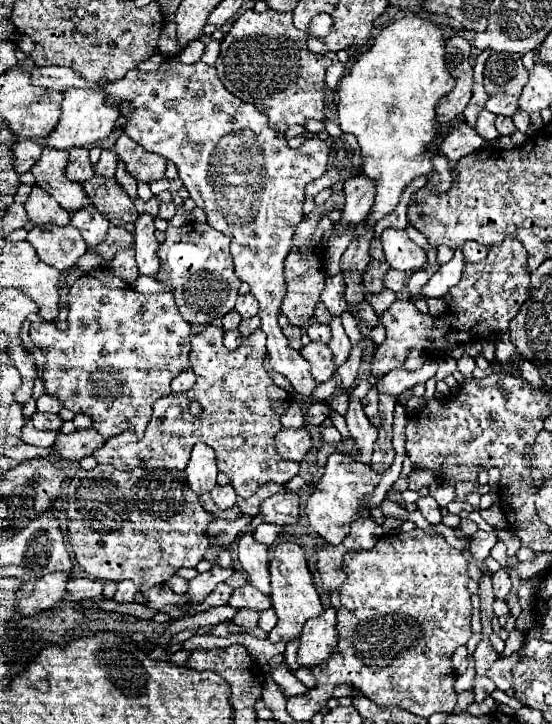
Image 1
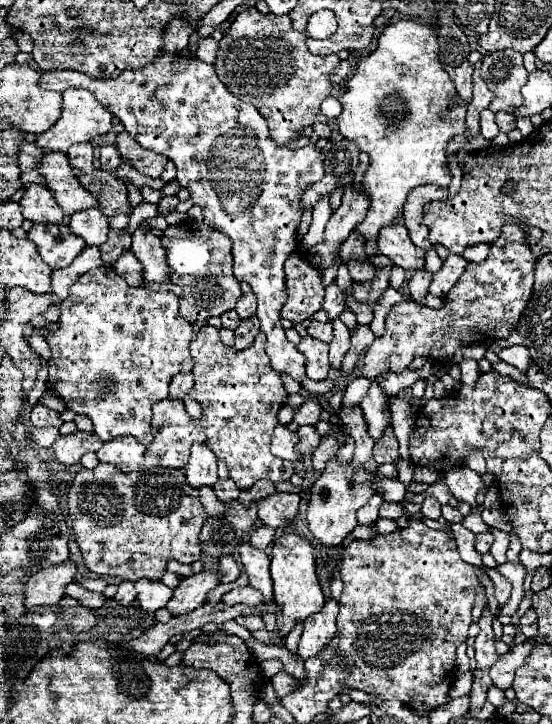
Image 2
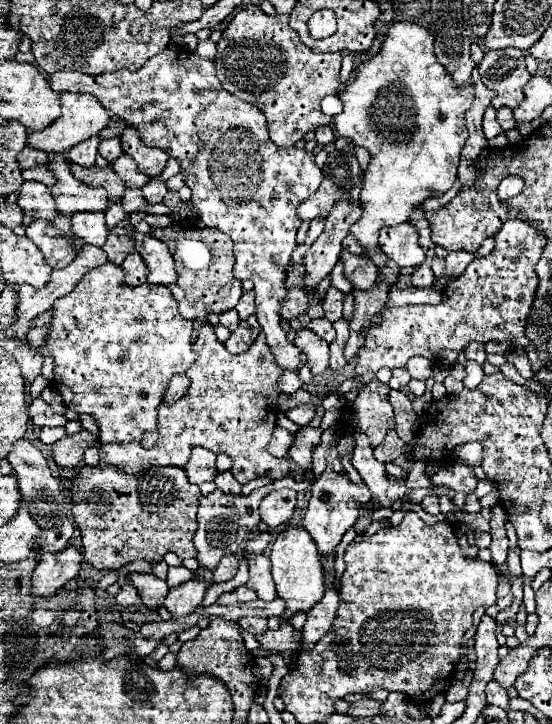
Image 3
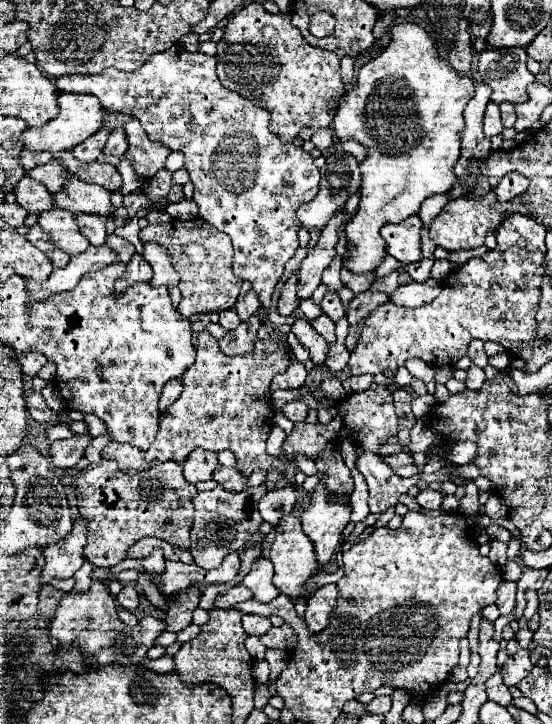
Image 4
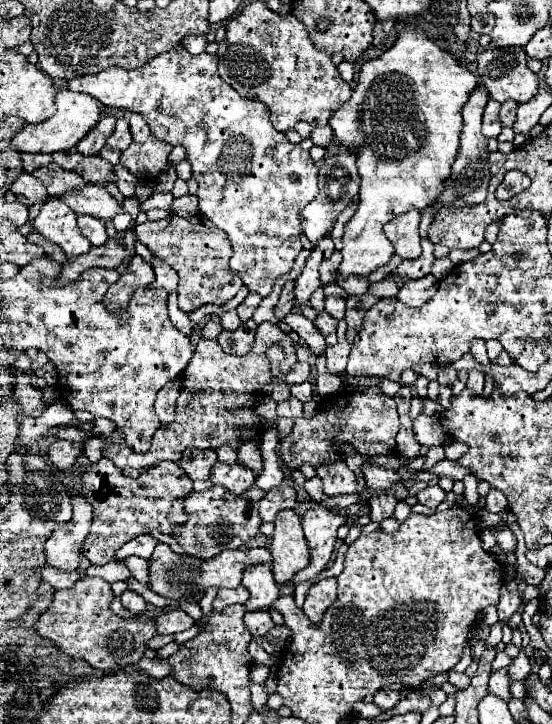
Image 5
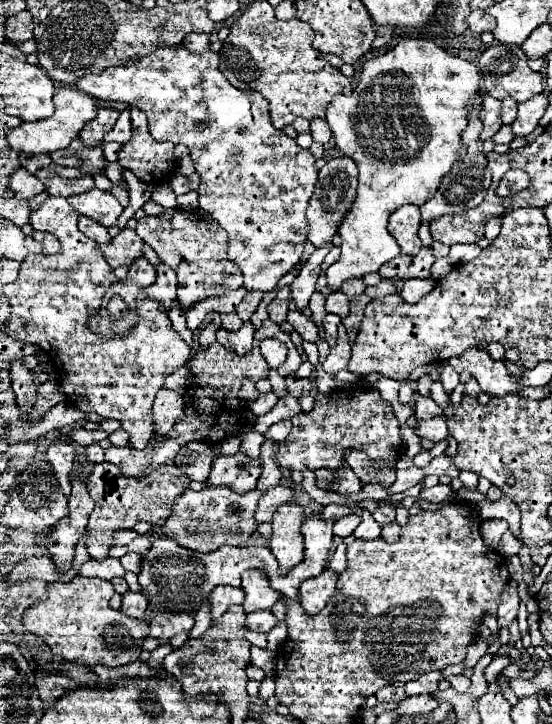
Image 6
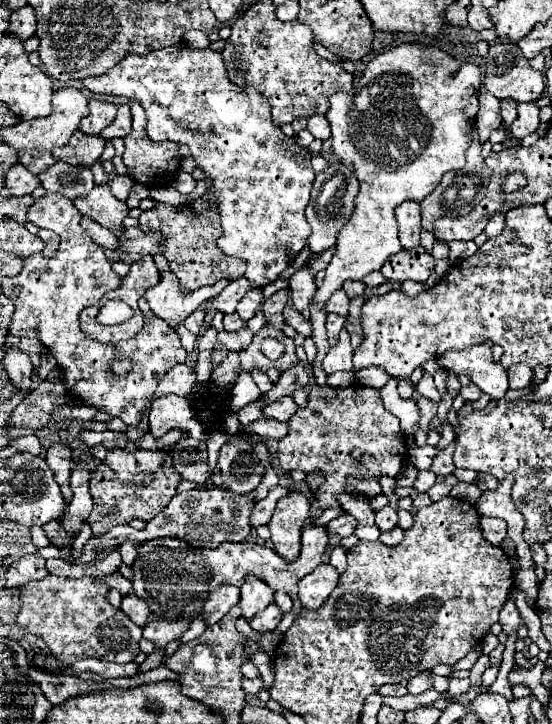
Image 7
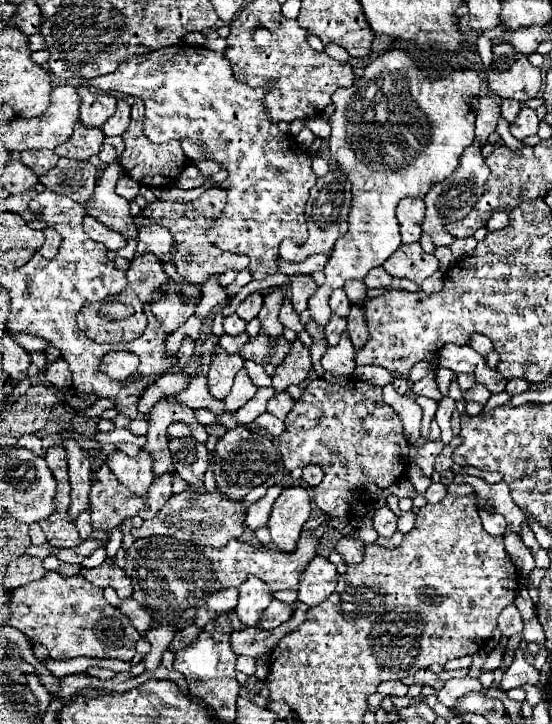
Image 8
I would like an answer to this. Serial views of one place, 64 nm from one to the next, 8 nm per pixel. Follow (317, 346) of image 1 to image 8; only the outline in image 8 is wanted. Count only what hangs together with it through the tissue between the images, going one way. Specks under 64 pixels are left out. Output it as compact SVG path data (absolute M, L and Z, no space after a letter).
M284 300L284 306L282 306L282 310L280 310L280 322L282 322L286 328L296 330L296 332L304 332L304 330L306 330L304 324L302 324L302 320L300 320L300 316L294 312L294 308L292 308L292 304L288 304L288 300Z

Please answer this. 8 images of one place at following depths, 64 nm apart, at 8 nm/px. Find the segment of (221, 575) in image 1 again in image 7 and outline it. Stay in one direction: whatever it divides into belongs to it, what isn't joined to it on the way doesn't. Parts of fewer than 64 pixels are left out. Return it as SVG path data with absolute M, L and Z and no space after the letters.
M152 620L144 626L144 638L156 644L156 648L164 648L168 642L174 638L182 636L188 630L190 622L188 620Z

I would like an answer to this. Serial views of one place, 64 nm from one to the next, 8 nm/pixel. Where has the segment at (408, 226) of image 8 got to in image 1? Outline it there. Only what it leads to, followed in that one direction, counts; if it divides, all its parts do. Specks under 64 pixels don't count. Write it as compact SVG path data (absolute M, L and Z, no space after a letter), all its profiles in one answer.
M386 228L380 236L384 246L384 258L394 270L420 270L426 264L426 252L414 244L406 230Z

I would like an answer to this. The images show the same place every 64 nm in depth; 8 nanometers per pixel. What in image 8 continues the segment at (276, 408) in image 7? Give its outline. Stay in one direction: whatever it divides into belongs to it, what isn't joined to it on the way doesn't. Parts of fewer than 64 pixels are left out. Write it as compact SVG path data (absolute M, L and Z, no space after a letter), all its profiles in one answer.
M282 392L282 394L276 394L276 396L272 396L270 398L270 402L268 402L268 412L270 414L274 414L276 418L280 418L280 420L284 420L286 418L286 414L292 410L292 406L294 406L294 400L286 394L286 392Z

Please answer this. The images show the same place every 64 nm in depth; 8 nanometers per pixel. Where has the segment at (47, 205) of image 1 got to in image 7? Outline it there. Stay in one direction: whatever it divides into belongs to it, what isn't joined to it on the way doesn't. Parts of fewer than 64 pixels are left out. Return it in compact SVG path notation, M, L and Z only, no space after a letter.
M16 164L12 170L8 170L6 186L10 190L10 196L26 196L40 186L40 180L38 176L32 176L32 172L28 172L22 164Z

